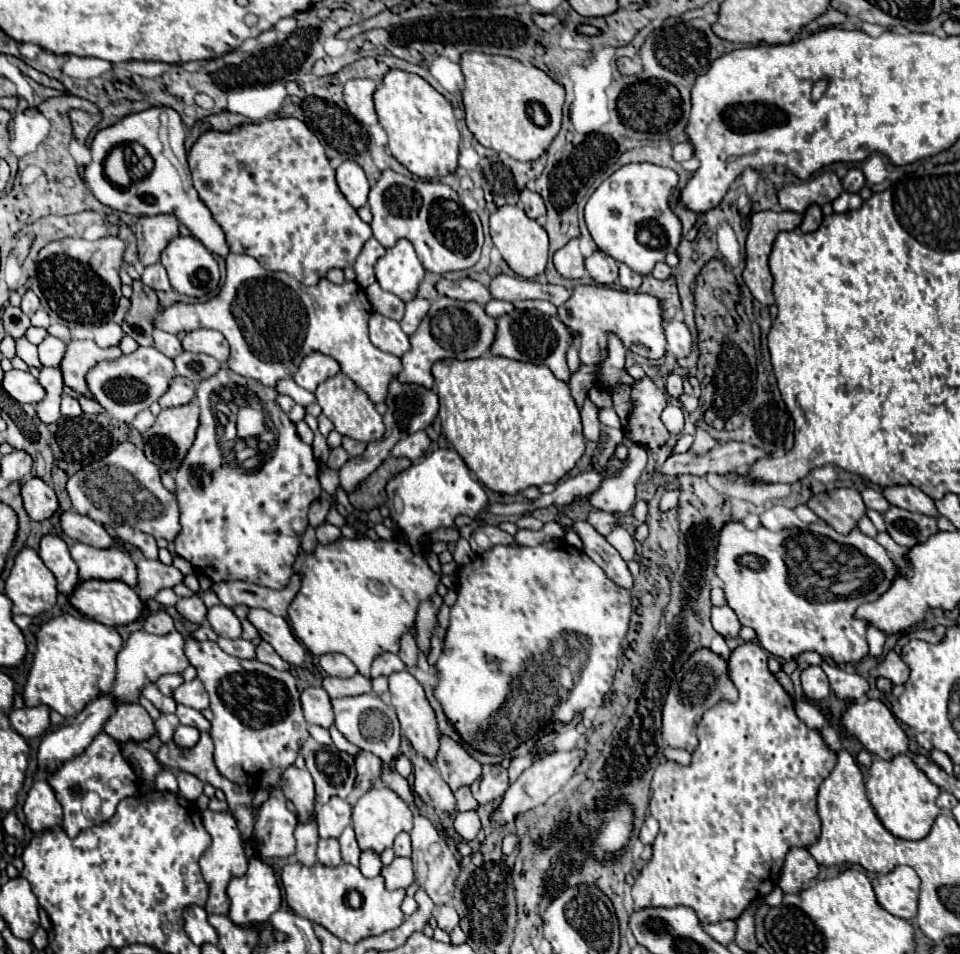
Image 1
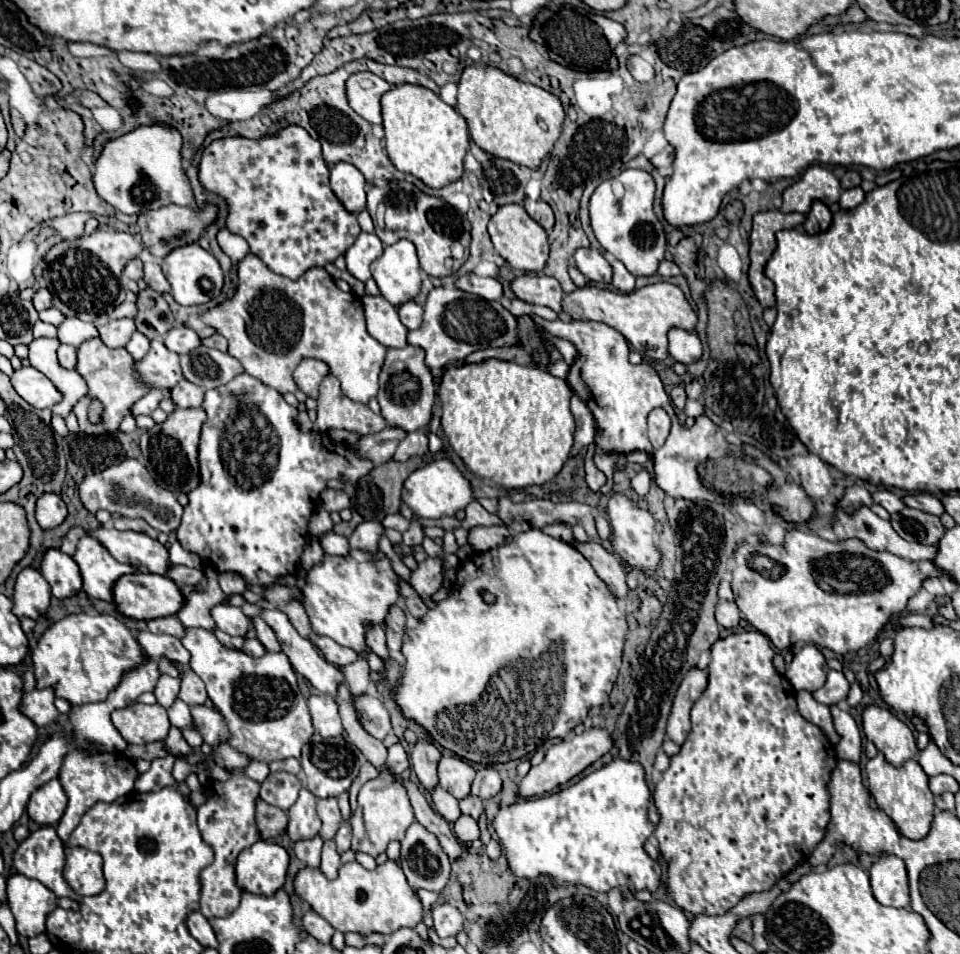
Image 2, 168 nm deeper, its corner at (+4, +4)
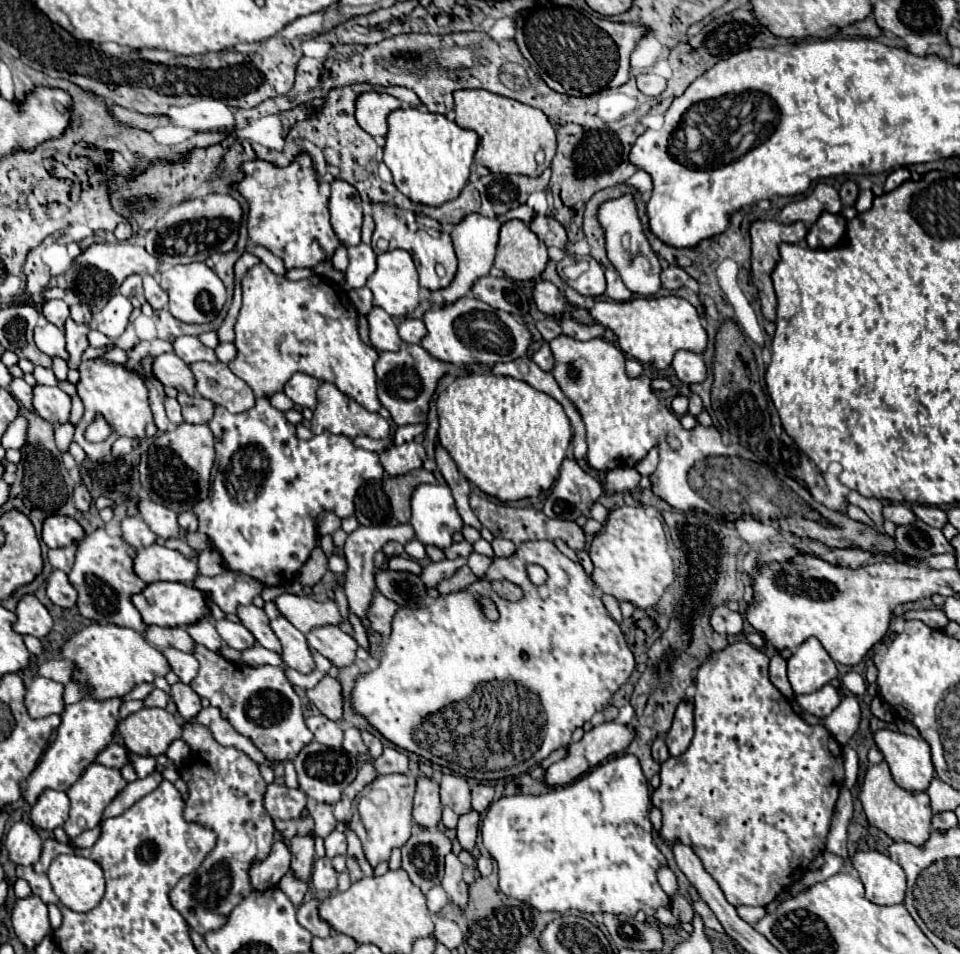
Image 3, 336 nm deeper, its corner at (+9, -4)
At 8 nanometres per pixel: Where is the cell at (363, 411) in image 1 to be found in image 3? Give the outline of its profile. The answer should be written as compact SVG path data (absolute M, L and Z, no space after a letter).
M323 382L317 390L317 400L319 404L311 420L313 434L321 434L323 430L329 430L333 434L343 434L349 438L389 436L387 420L383 420L375 412L367 412L351 398L345 398L333 384Z

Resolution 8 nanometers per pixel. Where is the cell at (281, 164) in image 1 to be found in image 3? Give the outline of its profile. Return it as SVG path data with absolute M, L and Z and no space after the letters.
M301 152L297 158L293 158L293 162L289 166L275 166L273 162L267 162L267 160L249 160L249 162L241 164L241 172L243 172L243 178L233 182L231 188L237 190L249 206L249 214L247 214L249 242L255 242L255 244L267 248L269 252L273 252L275 256L279 256L287 270L313 268L325 260L331 260L335 250L339 246L343 246L329 222L327 196L323 196L319 192L317 172L313 170L313 162L311 162L309 154Z

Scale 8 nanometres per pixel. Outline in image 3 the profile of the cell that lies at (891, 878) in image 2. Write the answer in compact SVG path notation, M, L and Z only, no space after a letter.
M857 852L853 868L865 886L865 898L879 906L901 904L905 896L905 872L881 852Z

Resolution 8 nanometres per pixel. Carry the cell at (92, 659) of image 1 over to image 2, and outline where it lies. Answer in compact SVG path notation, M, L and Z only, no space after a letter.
M70 614L42 634L32 652L32 660L38 684L36 688L52 686L58 698L82 706L88 702L104 702L120 684L122 676L144 664L146 656L124 620L110 614Z

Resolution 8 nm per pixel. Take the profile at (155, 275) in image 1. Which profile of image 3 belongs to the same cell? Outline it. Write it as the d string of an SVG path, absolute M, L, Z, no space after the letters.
M143 276L143 288L145 288L145 300L153 306L153 310L167 308L167 294L161 290L157 280L153 276Z

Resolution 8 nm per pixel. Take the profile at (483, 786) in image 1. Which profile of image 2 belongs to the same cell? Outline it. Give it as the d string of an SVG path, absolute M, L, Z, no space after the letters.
M480 768L476 772L476 778L472 782L472 794L478 796L480 800L488 800L492 796L496 796L502 788L502 780L500 774L494 768Z

